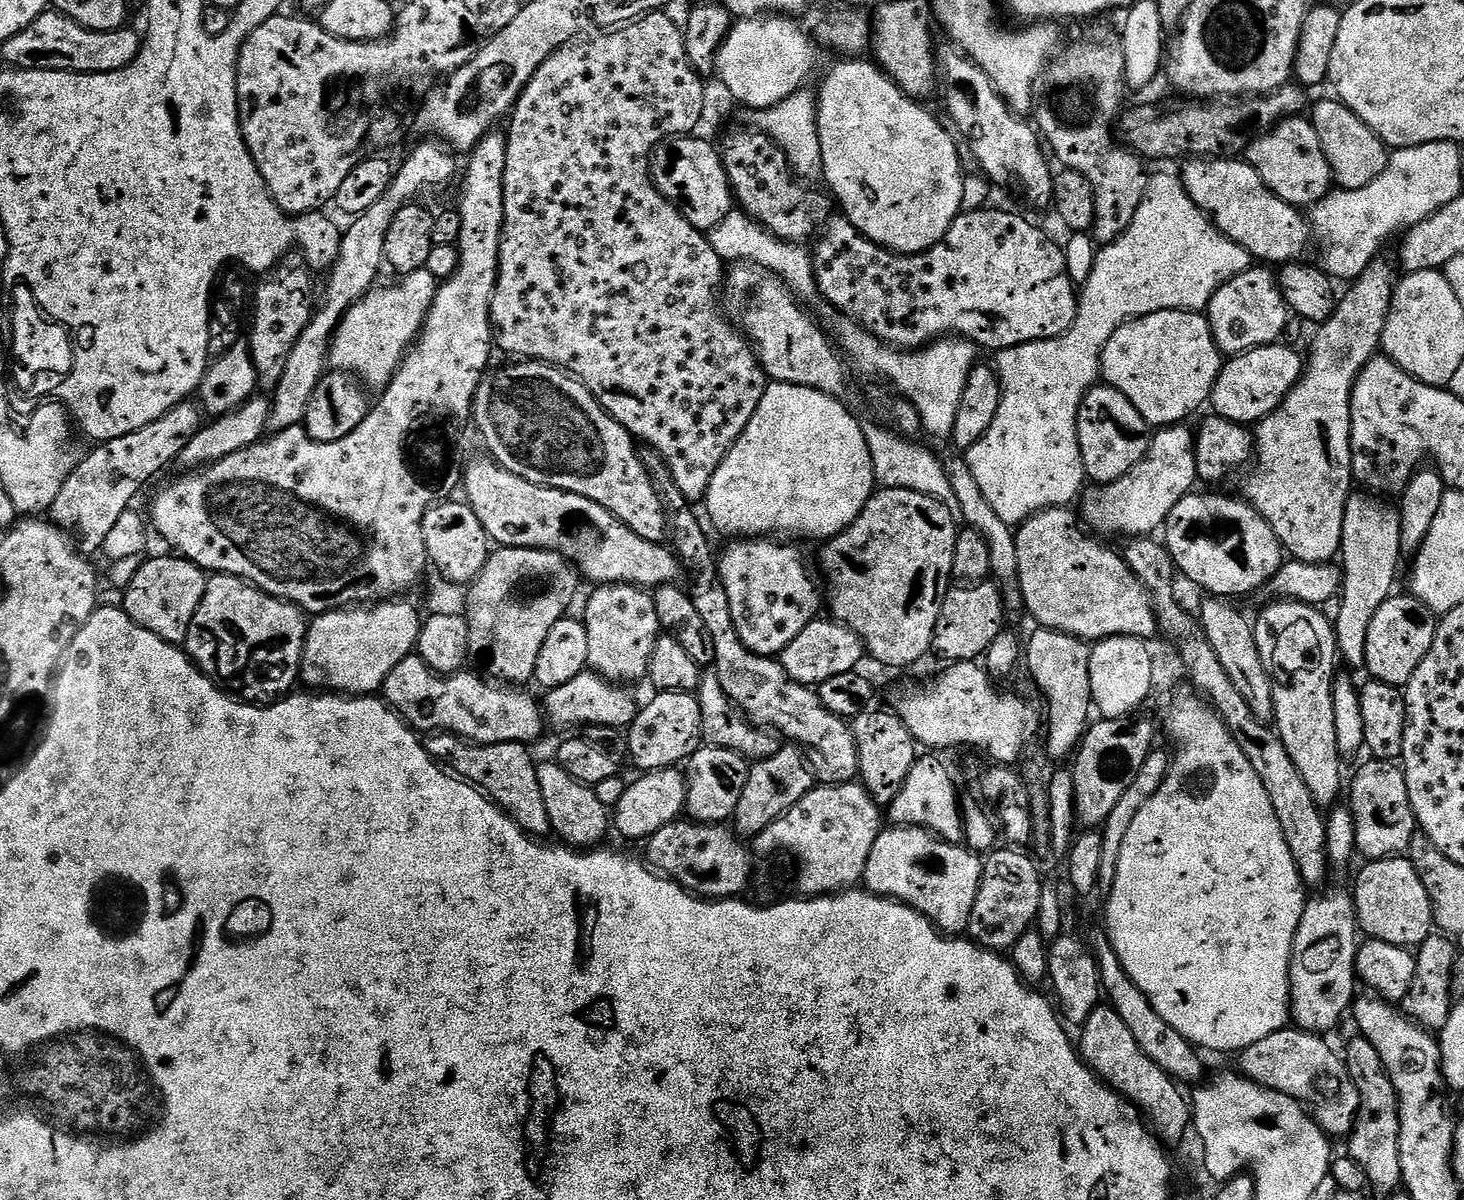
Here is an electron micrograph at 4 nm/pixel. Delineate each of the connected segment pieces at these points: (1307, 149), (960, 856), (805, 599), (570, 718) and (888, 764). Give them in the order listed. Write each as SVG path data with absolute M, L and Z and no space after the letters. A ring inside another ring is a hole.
M1303 115L1279 120L1267 132L1259 133L1248 146L1246 159L1254 170L1258 170L1258 178L1262 178L1264 185L1297 210L1311 209L1333 191L1332 171L1326 162L1326 154L1322 154L1322 142L1318 142L1311 119Z
M888 826L870 846L862 884L875 896L899 900L918 910L941 933L959 937L967 933L983 869L984 860L967 846L940 840L926 828Z
M736 538L728 542L724 553L719 553L718 556L720 581L730 602L730 618L738 630L738 638L759 656L779 657L786 646L790 646L790 642L794 642L794 638L798 638L798 634L806 630L808 623L817 619L822 612L821 589L819 592L815 582L808 577L803 554L788 544L791 543L781 542L776 538Z
M586 670L578 674L578 678L570 678L557 688L547 689L543 697L542 708L547 719L552 720L560 728L576 728L593 724L594 726L610 726L611 728L627 729L638 711L638 703L631 696L629 689L617 686L615 683L604 679L598 672Z
M869 710L858 714L851 721L851 726L860 759L859 779L877 804L887 806L900 793L910 770L915 766L918 759L918 745L895 711L876 711Z

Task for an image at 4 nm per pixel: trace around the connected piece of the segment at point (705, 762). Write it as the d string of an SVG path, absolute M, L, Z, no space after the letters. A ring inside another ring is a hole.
M702 746L686 762L686 802L687 815L698 824L724 824L731 821L736 814L738 798L746 790L749 761L729 748Z

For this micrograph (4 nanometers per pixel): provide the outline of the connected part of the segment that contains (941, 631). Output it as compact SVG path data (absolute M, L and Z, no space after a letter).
M986 579L968 582L960 587L964 588L949 587L940 604L938 626L934 626L931 651L937 652L944 662L979 661L994 642L994 638L998 638L998 634L1006 628L1004 592L999 583Z

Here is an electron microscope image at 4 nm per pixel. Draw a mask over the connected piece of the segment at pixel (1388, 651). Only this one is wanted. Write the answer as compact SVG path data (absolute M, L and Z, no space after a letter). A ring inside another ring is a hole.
M1411 594L1389 596L1382 606L1378 606L1370 630L1366 634L1366 654L1364 668L1373 680L1381 680L1390 686L1403 689L1418 670L1422 658L1434 646L1434 634L1438 623L1437 613L1430 611L1421 600Z

